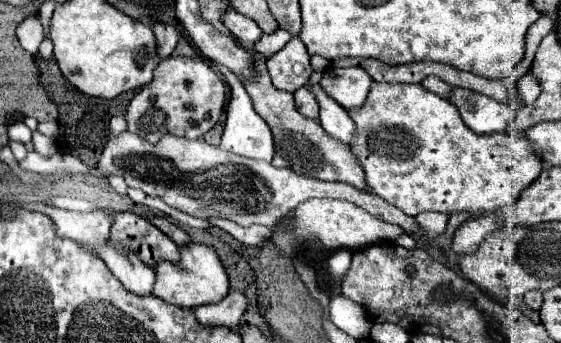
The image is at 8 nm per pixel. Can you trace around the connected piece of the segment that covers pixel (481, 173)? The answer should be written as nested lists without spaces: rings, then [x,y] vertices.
[[[374,82],[368,100],[362,108],[348,112],[356,124],[358,136],[352,144],[352,152],[364,168],[366,182],[370,190],[386,200],[388,204],[400,208],[408,216],[420,212],[442,212],[442,214],[490,214],[502,206],[514,204],[522,190],[526,190],[542,172],[544,162],[532,148],[530,140],[524,134],[508,136],[480,136],[470,132],[462,122],[458,110],[452,102],[436,96],[420,84],[378,84]]]

